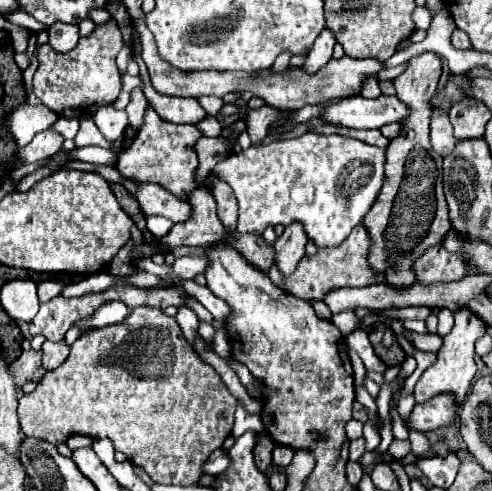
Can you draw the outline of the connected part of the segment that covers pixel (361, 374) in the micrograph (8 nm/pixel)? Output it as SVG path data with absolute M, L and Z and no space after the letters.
M350 351L350 361L352 361L352 367L354 367L354 385L356 385L356 387L364 387L366 369L364 369L360 357L358 357L354 351Z

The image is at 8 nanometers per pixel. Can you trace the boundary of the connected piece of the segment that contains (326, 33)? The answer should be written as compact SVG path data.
M322 29L322 33L316 37L316 41L312 45L312 51L308 53L304 69L308 73L314 73L320 67L324 67L326 61L332 59L332 47L334 47L334 43L336 43L334 33L330 33L330 29Z

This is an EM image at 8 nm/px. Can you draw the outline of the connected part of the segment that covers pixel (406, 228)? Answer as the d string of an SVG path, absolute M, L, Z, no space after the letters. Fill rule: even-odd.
M420 53L406 63L406 71L394 79L396 95L406 105L410 105L412 115L404 119L402 137L392 139L386 149L386 183L366 213L362 223L368 227L372 247L370 247L370 267L374 271L386 273L386 283L398 289L410 287L414 283L410 265L412 261L432 245L440 245L442 237L450 229L448 205L442 193L442 157L432 151L428 139L430 123L430 97L434 95L442 75L442 59L436 53Z

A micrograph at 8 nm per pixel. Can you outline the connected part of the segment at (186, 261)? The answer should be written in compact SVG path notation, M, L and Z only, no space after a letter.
M180 257L170 269L178 279L194 279L198 273L204 273L206 257Z

